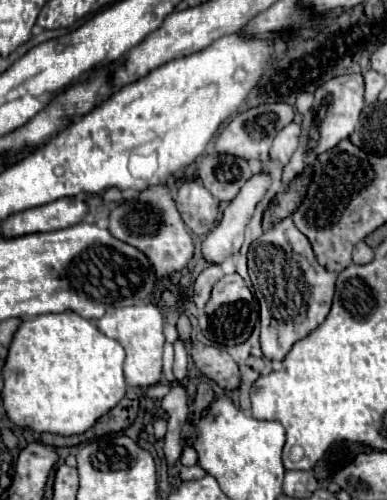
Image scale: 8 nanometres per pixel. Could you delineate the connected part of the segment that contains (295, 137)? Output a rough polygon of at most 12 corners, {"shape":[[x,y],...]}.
{"shape":[[289,123],[277,133],[271,159],[287,163],[299,145],[301,125]]}

